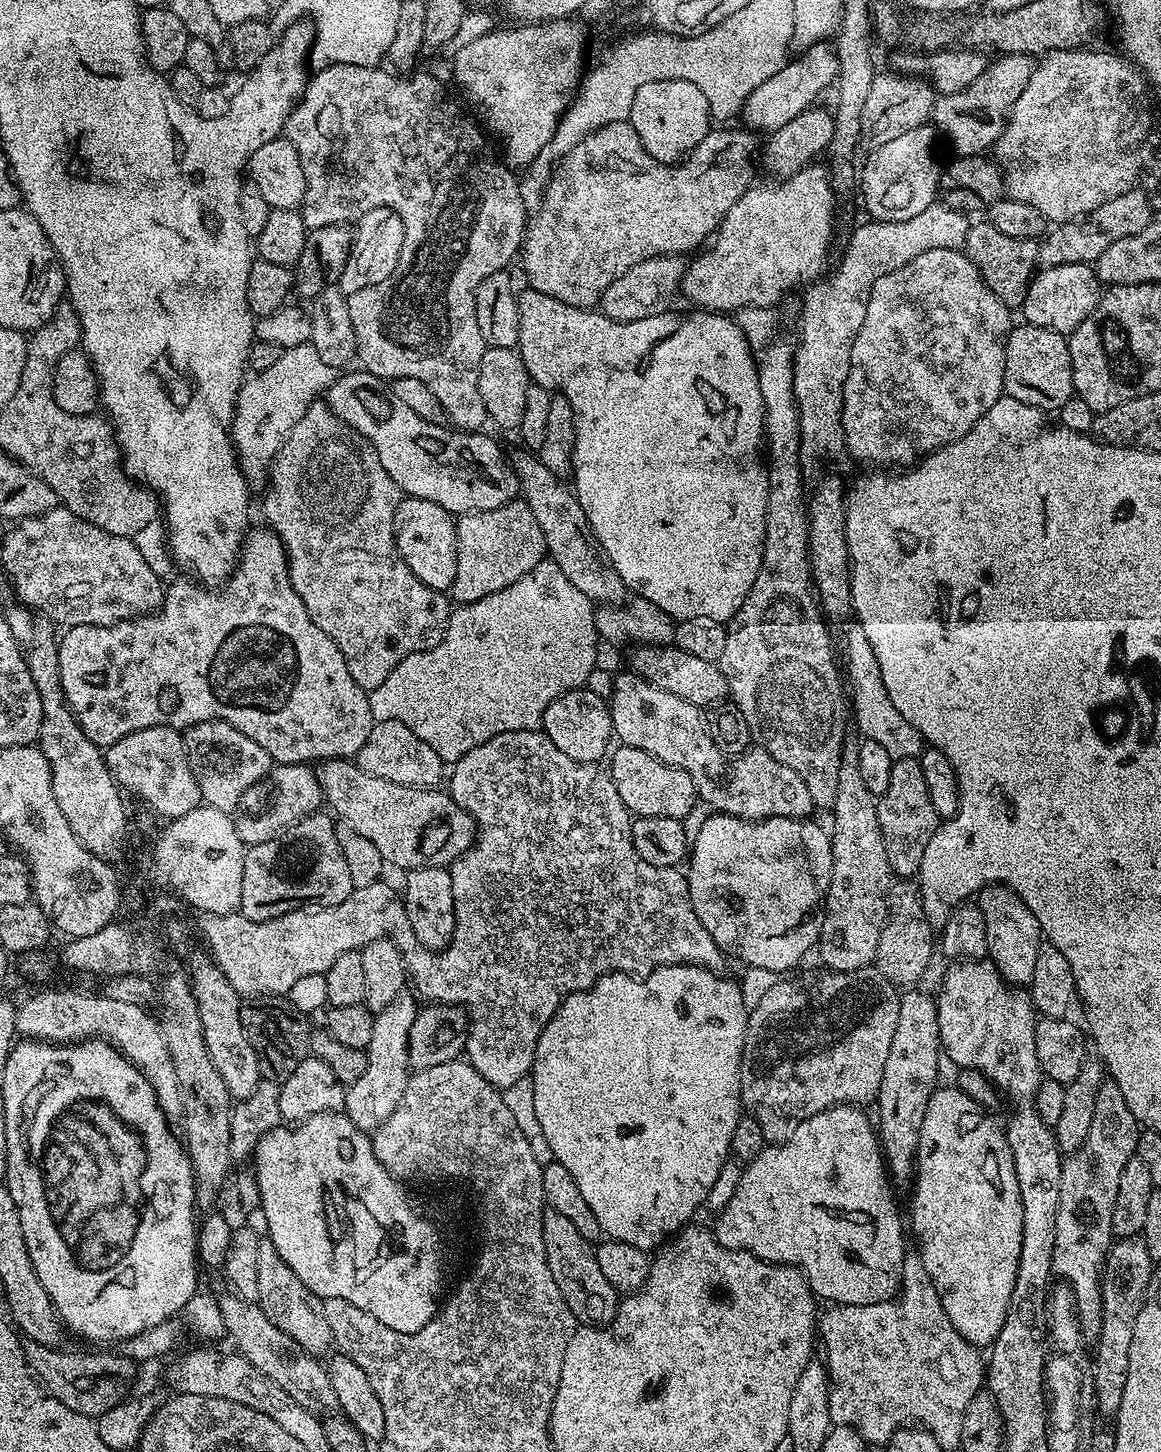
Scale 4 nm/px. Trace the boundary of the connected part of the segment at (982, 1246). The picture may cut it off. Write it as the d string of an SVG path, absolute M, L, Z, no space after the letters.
M944 1086L937 1087L936 1093L930 1098L930 1102L926 1106L926 1118L922 1122L922 1134L920 1135L920 1148L916 1152L916 1175L914 1177L914 1187L911 1189L910 1195L912 1195L912 1224L910 1220L910 1228L916 1231L916 1236L921 1240L922 1251L924 1254L924 1261L926 1262L926 1270L930 1270L930 1278L934 1282L934 1286L938 1290L938 1294L942 1298L942 1306L946 1310L946 1314L950 1318L950 1322L954 1322L954 1326L958 1330L958 1334L962 1334L962 1338L966 1338L972 1344L975 1344L977 1348L984 1350L987 1349L998 1338L998 1334L1002 1330L1002 1326L1006 1322L1006 1310L1010 1306L1010 1294L1014 1294L1014 1278L1018 1274L1018 1256L1022 1254L1022 1194L1018 1194L1018 1174L1016 1173L1016 1167L1014 1166L1014 1158L1012 1157L1012 1151L1008 1145L1008 1137L1005 1129L996 1125L996 1120L992 1117L993 1113L988 1110L984 1110L978 1102L971 1100L965 1092L961 1092L959 1087L952 1086L952 1088L944 1088Z

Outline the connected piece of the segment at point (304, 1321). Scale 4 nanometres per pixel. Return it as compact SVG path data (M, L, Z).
M270 1238L261 1239L258 1248L258 1294L256 1301L263 1313L274 1322L280 1330L284 1330L290 1338L312 1356L320 1358L333 1347L333 1331L326 1319L324 1301L320 1296L303 1284L282 1260Z

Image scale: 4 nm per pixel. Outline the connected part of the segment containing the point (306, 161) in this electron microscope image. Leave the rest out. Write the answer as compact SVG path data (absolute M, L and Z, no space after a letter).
M331 64L331 65L330 65L330 66L329 66L329 68L322 68L322 69L319 69L319 71L317 71L317 72L316 72L316 73L315 73L315 75L316 75L316 77L314 77L314 78L313 78L313 80L312 80L312 77L311 77L311 79L309 79L309 80L308 80L308 81L307 81L307 84L306 84L306 87L305 87L305 89L304 89L304 91L303 91L303 93L302 93L302 95L301 95L301 96L300 96L300 97L299 97L299 99L297 99L297 100L300 100L300 99L301 99L301 100L300 100L300 101L298 101L298 102L297 102L297 104L296 104L296 105L294 105L294 106L293 106L293 105L291 105L291 108L290 108L290 111L289 111L289 113L288 113L288 116L287 116L287 118L285 118L285 119L284 119L284 131L283 131L283 133L282 133L282 136L283 136L283 139L286 139L286 140L289 140L289 142L291 142L291 143L292 143L292 145L293 145L293 146L294 146L294 150L298 150L298 158L299 158L299 159L300 159L300 161L301 161L301 162L302 162L302 170L303 170L303 171L304 171L304 173L305 173L305 174L306 174L306 194L305 194L305 195L304 195L304 202L303 202L303 204L301 204L301 205L300 205L300 207L299 207L299 209L298 209L298 211L299 211L299 213L300 213L300 216L301 216L301 218L302 218L302 219L304 219L304 225L305 225L305 226L306 226L306 227L308 227L308 228L309 228L309 230L311 230L311 229L314 229L314 228L321 228L321 227L322 227L322 226L330 226L330 225L331 225L331 224L344 224L344 223L345 223L345 222L352 222L352 221L355 221L355 220L356 220L356 219L357 219L357 216L358 216L358 213L361 213L361 212L369 212L369 211L370 211L370 210L374 210L374 209L375 209L375 208L392 208L392 209L394 209L394 211L395 211L395 212L397 212L397 213L398 213L398 214L399 214L399 215L400 215L400 217L401 217L401 218L402 218L402 226L403 226L403 227L404 227L404 241L403 241L403 242L402 242L402 254L401 254L401 255L400 255L400 257L399 257L399 258L398 258L398 266L394 266L394 274L390 274L390 278L386 278L386 282L378 282L378 286L366 286L366 290L358 290L358 291L357 291L357 292L356 292L356 293L355 293L355 294L353 294L353 296L349 296L349 297L347 297L347 301L348 301L348 309L349 309L349 310L350 310L350 322L354 322L354 334L355 334L355 335L356 335L356 355L357 355L357 357L358 357L358 360L359 360L359 363L361 363L361 362L362 362L362 363L364 363L364 364L361 364L361 365L362 365L362 368L363 368L363 371L365 371L365 372L369 372L369 373L370 373L370 374L371 374L371 375L372 375L372 376L375 376L375 377L377 377L377 378L379 378L379 379L380 379L380 380L381 380L381 381L384 381L384 382L391 382L391 381L394 381L394 380L397 380L397 379L398 379L398 378L418 378L418 382L422 382L422 383L423 383L423 384L424 384L424 385L426 385L426 386L427 386L427 387L428 387L428 389L429 389L429 390L430 390L430 394L434 394L434 398L438 398L438 402L439 402L439 403L440 403L440 406L441 406L441 409L442 409L442 412L443 412L443 415L444 415L444 416L445 416L445 417L447 417L447 419L448 419L448 416L449 416L449 418L450 418L450 419L452 419L452 421L450 421L450 424L451 424L451 427L452 427L452 428L453 428L453 429L456 429L456 430L463 430L463 431L466 431L466 432L475 432L475 431L477 431L477 430L480 430L480 429L483 429L483 428L484 428L484 427L485 427L485 426L484 426L484 425L483 425L483 424L485 424L485 425L487 425L487 424L488 424L488 423L489 423L489 418L488 418L488 415L487 415L487 414L486 414L486 406L482 406L482 394L478 394L478 366L482 366L482 354L483 354L483 353L484 353L484 350L485 350L485 347L486 347L486 345L485 345L485 342L484 342L484 339L483 339L483 338L482 338L482 334L481 334L481 333L480 333L480 331L479 331L479 330L478 330L478 314L477 314L477 313L476 313L476 291L477 291L477 290L478 290L478 286L482 286L482 282L483 282L483 281L484 281L484 279L485 279L485 278L490 278L490 274L494 274L494 273L495 273L495 272L502 272L502 271L505 271L505 269L507 269L507 268L508 268L508 267L509 267L509 266L508 266L508 265L507 265L507 264L508 264L508 263L510 263L510 262L511 262L511 260L512 260L512 259L514 259L514 258L515 258L515 256L516 256L516 259L517 259L517 256L518 256L518 253L519 253L519 252L520 252L520 251L521 251L521 248L522 248L522 245L523 245L523 243L524 243L524 233L525 233L525 231L526 231L526 225L527 225L527 223L528 223L528 221L529 221L529 219L530 219L530 216L529 216L529 213L527 213L527 214L526 214L526 213L524 213L524 199L526 199L526 196L525 196L525 193L524 193L524 192L523 192L523 191L522 191L522 184L521 184L521 181L520 181L520 180L519 180L519 179L518 179L518 176L517 176L517 173L516 173L516 172L515 172L515 171L513 171L513 169L511 169L511 168L509 168L509 167L508 167L508 165L507 165L507 163L504 163L504 162L501 162L501 161L500 161L500 160L499 160L499 159L497 159L497 160L498 160L498 161L496 161L496 160L495 160L495 158L494 158L494 157L492 157L492 152L491 152L491 150L490 150L490 149L488 149L488 144L487 144L487 142L486 142L486 141L484 141L484 136L485 136L485 133L484 133L484 132L483 132L483 131L482 131L482 128L481 128L481 125L480 125L480 124L479 124L479 123L477 123L477 121L476 121L476 120L475 120L475 119L472 119L472 120L473 120L473 121L472 121L472 120L467 120L467 118L466 118L466 117L464 117L464 116L463 116L463 114L462 114L462 113L460 113L460 108L459 108L459 106L458 106L458 105L456 105L456 104L455 104L455 102L454 102L454 101L452 101L452 100L451 100L451 98L450 98L450 97L448 97L448 96L447 96L447 94L446 94L446 93L444 93L444 88L443 88L443 86L442 86L442 85L440 85L440 80L439 80L439 78L438 78L438 77L436 77L436 76L427 76L427 74L426 74L426 73L424 73L424 72L420 72L420 73L419 73L419 72L420 72L420 71L417 71L417 72L416 72L416 73L415 73L415 74L412 74L412 75L416 75L416 74L417 74L417 76L412 76L412 77L410 77L410 78L409 78L409 80L399 80L399 78L398 78L398 77L396 77L396 76L391 76L391 74L392 74L392 75L396 75L396 74L393 74L393 73L392 73L392 72L391 72L391 71L389 71L389 69L388 69L388 68L387 68L387 67L384 67L384 66L350 66L350 65L349 65L349 64Z

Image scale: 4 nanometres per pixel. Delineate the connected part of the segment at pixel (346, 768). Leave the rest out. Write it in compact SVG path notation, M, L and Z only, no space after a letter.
M351 759L326 760L315 769L320 789L324 791L324 804L332 807L331 811L343 823L350 826L350 830L358 830L369 842L378 846L378 854L382 854L385 865L403 870L438 866L448 868L456 863L461 856L471 852L476 843L476 820L454 802L454 798L439 787L415 788L402 786L398 782L390 782L386 778L378 778L374 774L366 774Z

